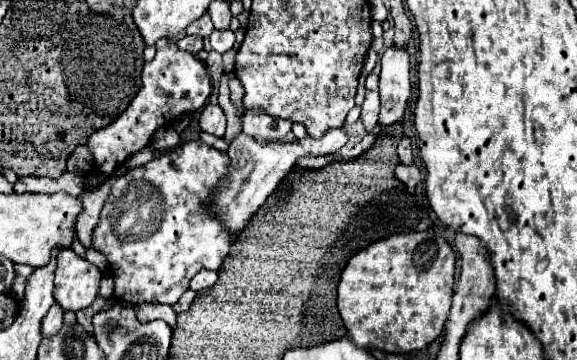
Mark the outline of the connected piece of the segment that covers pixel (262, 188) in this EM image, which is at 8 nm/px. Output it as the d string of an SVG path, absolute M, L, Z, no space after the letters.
M338 127L328 131L322 139L296 139L292 143L294 149L286 149L284 153L278 153L280 147L276 145L262 145L256 143L252 137L240 133L234 137L234 141L228 147L228 157L230 157L230 173L228 177L218 185L218 191L212 197L212 203L216 203L216 209L220 211L220 217L226 221L228 227L232 227L234 233L238 233L248 219L258 211L258 207L266 201L266 197L276 189L276 185L284 179L284 175L290 171L292 165L296 165L296 159L302 155L326 155L326 153L336 153L344 143L348 141L346 129Z

